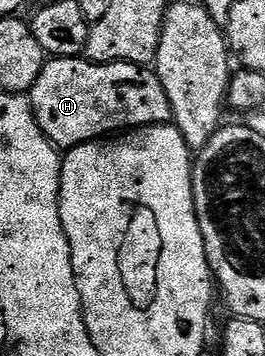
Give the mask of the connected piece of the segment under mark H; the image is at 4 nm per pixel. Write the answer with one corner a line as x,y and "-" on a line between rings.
84,56
49,57
30,92
30,101
38,128
42,128
44,135
61,152
70,151
87,142
104,140
121,132
172,122
172,109
170,100
166,100
166,88
162,88
158,76
151,69
136,66
133,62
89,62

